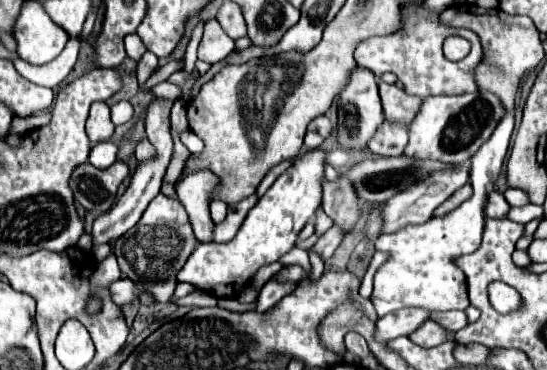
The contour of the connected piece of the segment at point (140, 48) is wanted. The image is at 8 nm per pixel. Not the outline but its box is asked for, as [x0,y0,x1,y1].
[124,34,146,62]

